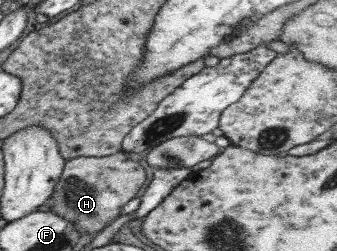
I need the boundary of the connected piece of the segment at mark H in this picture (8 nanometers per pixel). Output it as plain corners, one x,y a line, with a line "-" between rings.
124,152
101,157
76,156
63,162
60,178
56,180
46,206
48,211
54,211
72,221
80,235
98,232
120,214
128,200
136,196
138,188
146,180
144,174
144,168
138,162
128,159

